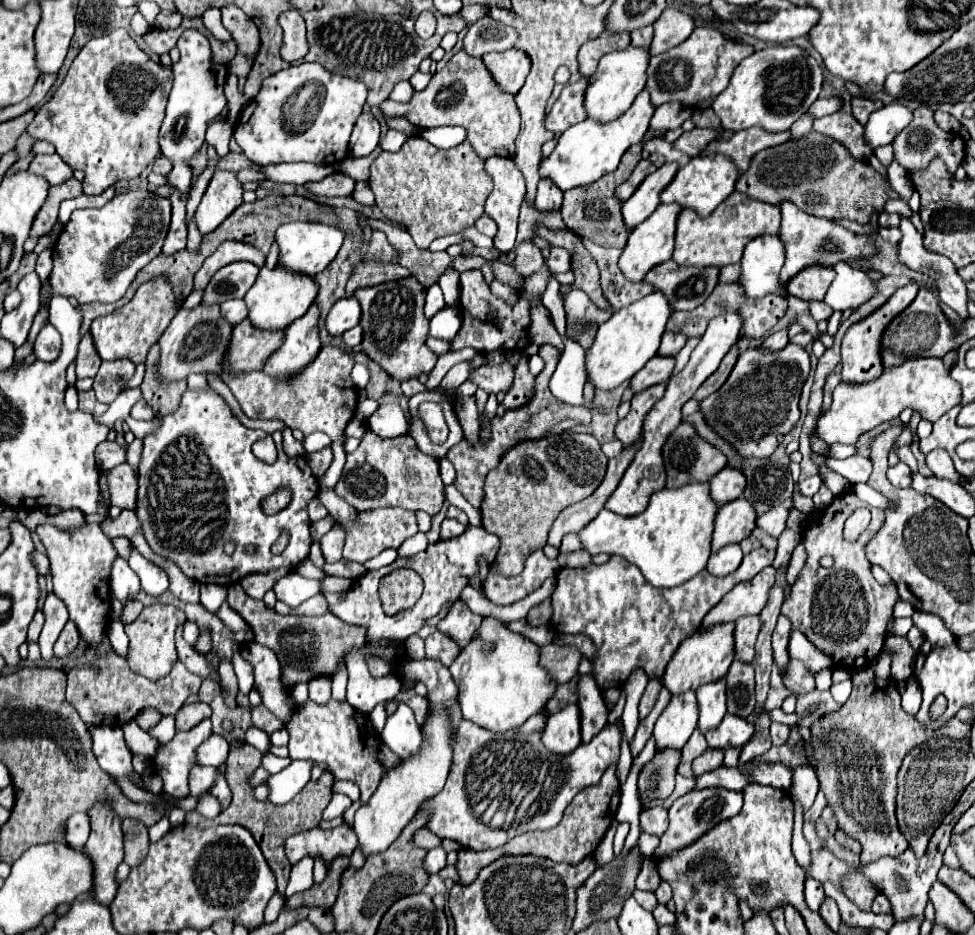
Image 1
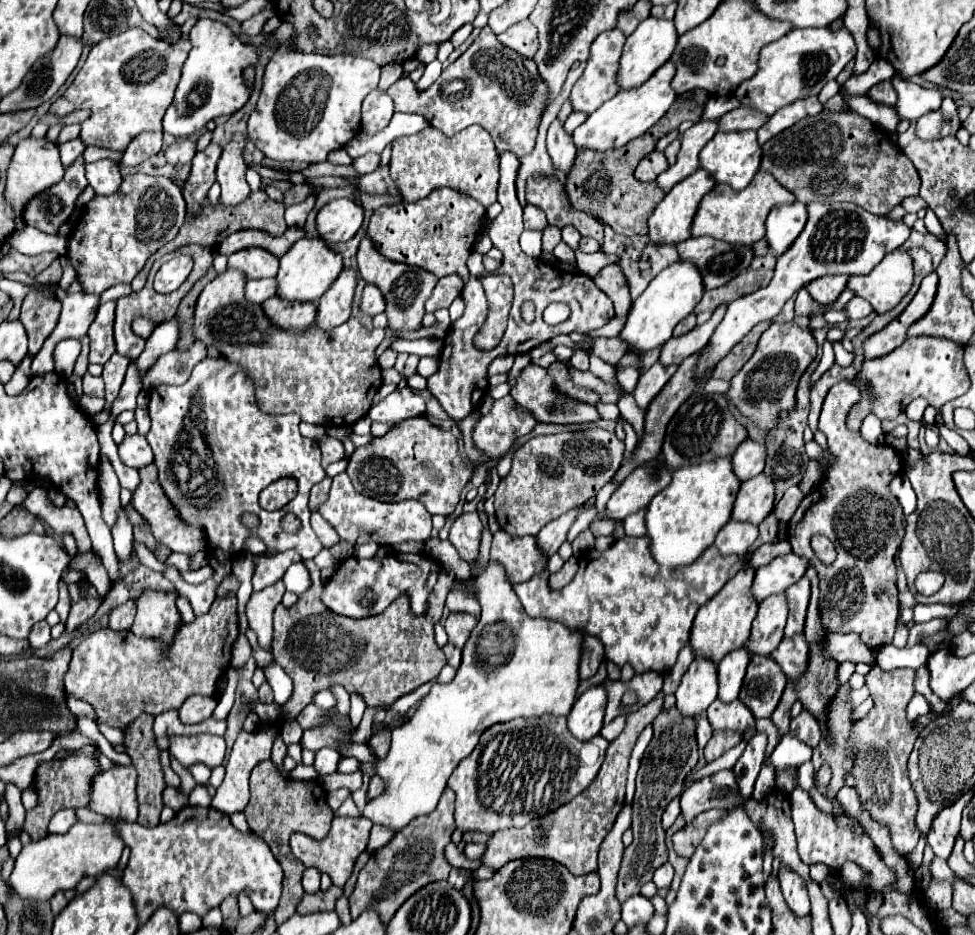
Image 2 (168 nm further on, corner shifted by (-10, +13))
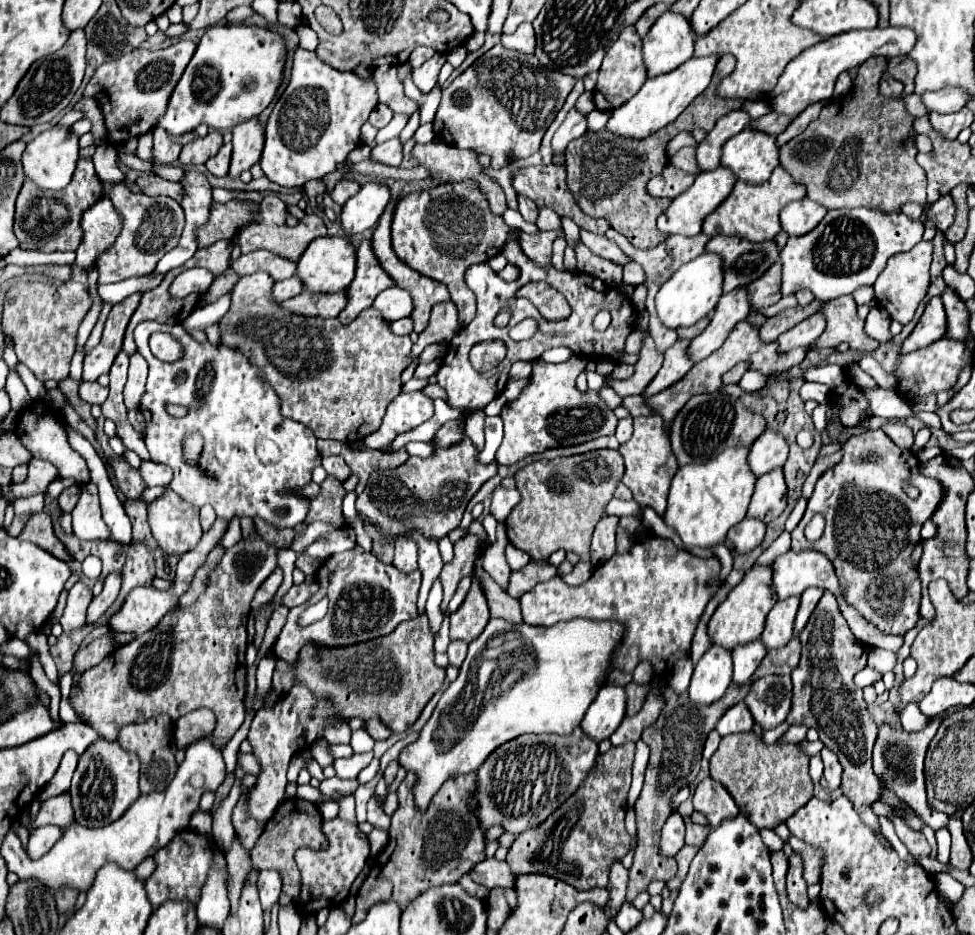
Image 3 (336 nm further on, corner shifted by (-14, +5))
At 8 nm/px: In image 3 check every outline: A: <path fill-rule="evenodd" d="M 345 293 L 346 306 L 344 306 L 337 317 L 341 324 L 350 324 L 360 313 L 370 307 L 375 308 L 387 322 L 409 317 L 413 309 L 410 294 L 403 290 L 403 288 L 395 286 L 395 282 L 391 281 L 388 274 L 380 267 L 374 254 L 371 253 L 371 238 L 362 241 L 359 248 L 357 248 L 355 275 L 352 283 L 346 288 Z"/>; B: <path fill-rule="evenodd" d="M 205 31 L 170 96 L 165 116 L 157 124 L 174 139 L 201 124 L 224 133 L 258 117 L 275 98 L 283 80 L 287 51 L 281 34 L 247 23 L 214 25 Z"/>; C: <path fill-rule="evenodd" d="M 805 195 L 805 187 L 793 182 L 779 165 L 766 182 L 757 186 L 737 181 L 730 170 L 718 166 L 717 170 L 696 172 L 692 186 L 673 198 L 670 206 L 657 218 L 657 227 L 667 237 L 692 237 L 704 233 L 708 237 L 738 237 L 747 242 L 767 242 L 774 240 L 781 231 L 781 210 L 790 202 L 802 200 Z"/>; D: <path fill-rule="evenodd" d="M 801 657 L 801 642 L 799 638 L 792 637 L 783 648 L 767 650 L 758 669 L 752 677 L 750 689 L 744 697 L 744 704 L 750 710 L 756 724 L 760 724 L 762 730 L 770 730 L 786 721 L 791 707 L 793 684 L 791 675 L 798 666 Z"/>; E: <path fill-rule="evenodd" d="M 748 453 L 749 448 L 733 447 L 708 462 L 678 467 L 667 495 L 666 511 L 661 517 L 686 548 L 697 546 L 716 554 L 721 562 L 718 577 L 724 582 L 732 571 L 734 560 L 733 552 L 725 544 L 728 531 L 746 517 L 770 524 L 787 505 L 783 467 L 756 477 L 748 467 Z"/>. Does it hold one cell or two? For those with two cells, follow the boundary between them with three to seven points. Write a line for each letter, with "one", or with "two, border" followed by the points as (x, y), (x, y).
A: two, border (394, 285), (383, 289), (374, 298), (373, 306)
B: one
C: two, border (736, 180), (729, 194), (703, 220), (700, 227), (701, 232)
D: two, border (790, 675), (766, 674), (752, 681)
E: two, border (757, 477), (748, 502), (747, 516)

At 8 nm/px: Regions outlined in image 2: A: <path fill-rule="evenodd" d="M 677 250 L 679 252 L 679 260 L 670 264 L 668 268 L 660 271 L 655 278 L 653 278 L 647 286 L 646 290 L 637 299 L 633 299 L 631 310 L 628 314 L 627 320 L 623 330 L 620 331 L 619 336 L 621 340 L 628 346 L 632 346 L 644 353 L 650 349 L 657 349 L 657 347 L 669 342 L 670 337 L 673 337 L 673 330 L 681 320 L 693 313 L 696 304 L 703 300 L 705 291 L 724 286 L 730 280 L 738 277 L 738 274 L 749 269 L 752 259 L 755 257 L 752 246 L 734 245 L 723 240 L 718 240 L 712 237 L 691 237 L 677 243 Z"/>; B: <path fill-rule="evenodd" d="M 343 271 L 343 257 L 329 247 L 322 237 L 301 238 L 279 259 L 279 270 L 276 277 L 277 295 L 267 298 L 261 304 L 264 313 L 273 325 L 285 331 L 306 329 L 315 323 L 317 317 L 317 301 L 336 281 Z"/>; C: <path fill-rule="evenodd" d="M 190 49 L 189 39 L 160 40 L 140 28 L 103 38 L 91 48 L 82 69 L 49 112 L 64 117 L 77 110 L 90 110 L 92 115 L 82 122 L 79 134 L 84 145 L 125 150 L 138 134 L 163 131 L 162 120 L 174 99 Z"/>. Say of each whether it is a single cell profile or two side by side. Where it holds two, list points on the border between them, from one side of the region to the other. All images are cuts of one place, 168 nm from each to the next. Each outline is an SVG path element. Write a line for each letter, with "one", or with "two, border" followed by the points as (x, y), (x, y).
A: two, border (679, 259), (686, 259), (693, 263), (701, 274), (702, 285), (705, 290)
B: two, border (277, 295), (286, 300), (316, 302)
C: one

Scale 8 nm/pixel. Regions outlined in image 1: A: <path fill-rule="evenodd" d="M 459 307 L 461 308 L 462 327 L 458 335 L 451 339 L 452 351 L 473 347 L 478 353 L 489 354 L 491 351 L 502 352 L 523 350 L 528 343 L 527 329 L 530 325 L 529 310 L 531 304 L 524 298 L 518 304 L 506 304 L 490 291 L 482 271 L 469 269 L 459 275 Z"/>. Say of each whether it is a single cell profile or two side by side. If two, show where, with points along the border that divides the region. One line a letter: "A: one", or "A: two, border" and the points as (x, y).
A: one

